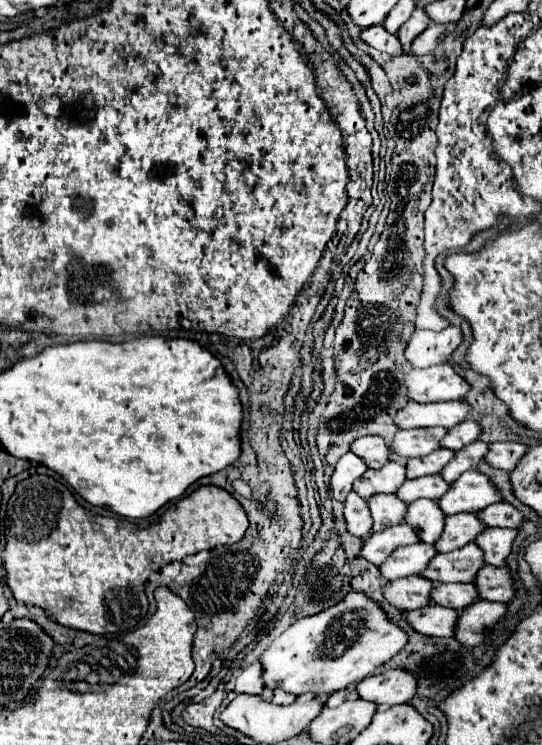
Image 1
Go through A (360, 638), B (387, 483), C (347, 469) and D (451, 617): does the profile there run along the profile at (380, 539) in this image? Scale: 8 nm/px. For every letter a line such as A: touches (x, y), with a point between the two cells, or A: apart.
A: apart
B: apart
C: apart
D: apart

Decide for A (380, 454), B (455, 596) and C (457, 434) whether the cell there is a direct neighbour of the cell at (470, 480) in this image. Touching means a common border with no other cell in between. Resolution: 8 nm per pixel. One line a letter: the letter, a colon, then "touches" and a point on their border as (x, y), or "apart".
A: apart
B: apart
C: apart

